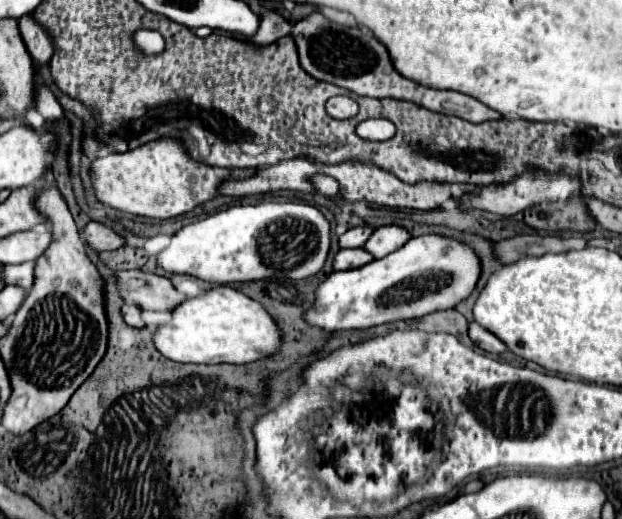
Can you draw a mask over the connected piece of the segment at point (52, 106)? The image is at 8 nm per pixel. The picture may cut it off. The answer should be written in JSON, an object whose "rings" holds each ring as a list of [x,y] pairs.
{"rings":[[[36,75],[36,91],[34,91],[34,95],[36,95],[34,107],[36,107],[36,111],[46,119],[46,123],[54,123],[54,121],[58,121],[58,119],[64,115],[58,99],[56,99],[56,97],[52,95],[52,91],[40,81],[38,75]]]}

